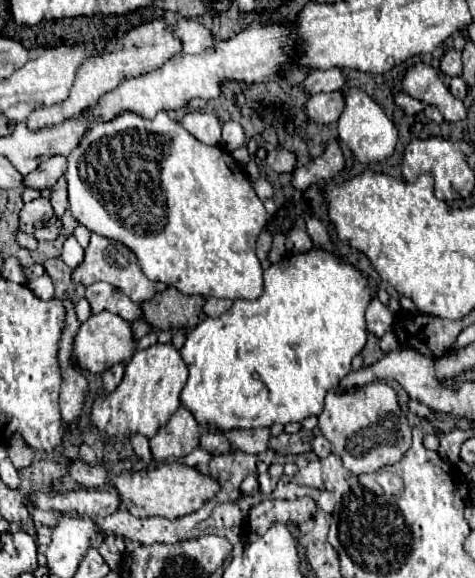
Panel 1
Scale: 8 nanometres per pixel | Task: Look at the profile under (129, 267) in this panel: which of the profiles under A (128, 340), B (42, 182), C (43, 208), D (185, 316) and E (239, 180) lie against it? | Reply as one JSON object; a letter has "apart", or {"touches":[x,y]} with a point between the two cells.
{"A":"apart","B":"apart","C":"apart","D":{"touches":[154,295]},"E":{"touches":[134,254]}}

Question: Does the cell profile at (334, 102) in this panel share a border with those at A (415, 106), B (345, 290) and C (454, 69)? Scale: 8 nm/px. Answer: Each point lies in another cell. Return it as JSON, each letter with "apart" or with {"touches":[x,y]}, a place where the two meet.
{"A":"apart","B":"apart","C":"apart"}

